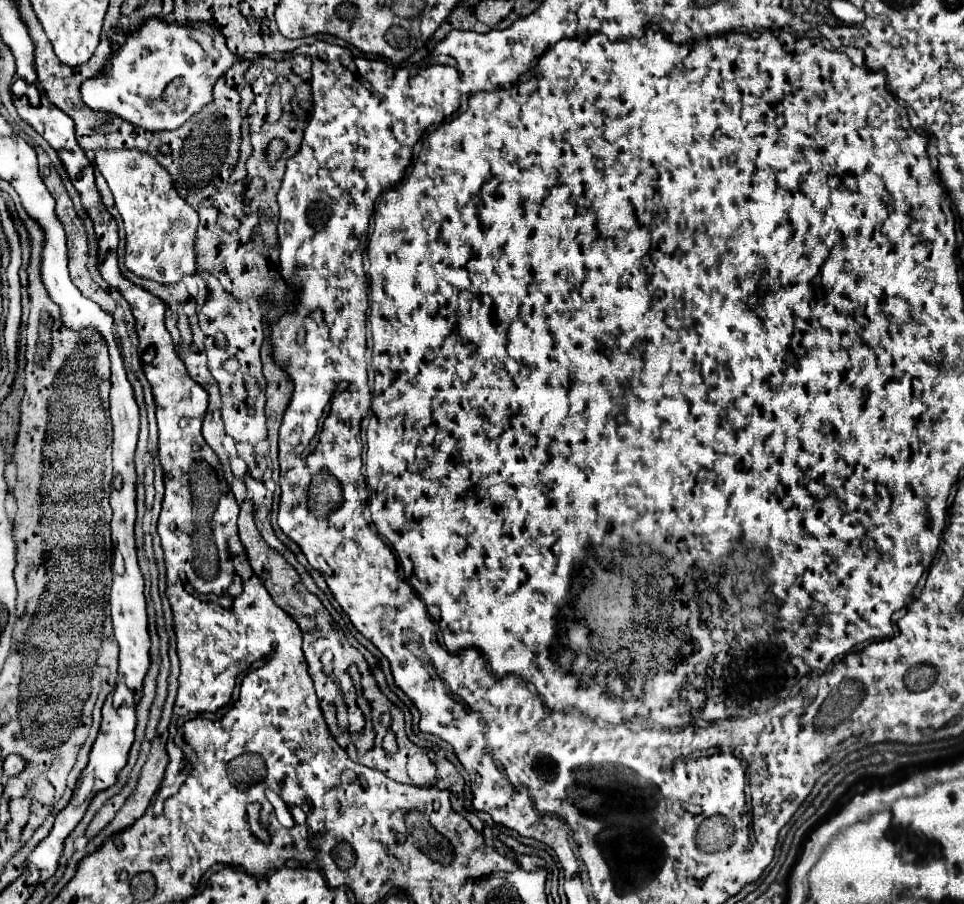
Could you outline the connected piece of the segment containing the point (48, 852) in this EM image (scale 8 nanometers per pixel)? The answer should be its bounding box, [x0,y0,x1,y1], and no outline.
[31,820,79,882]

